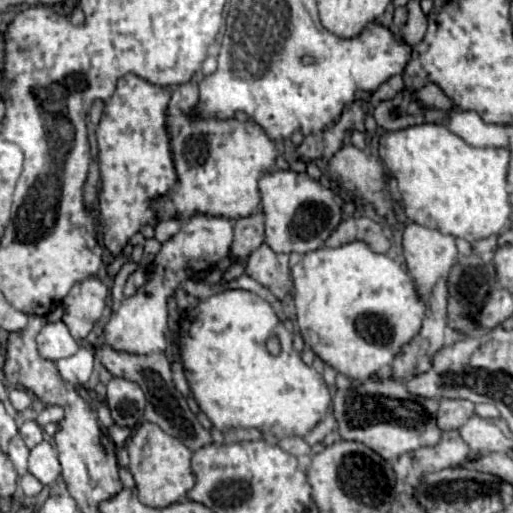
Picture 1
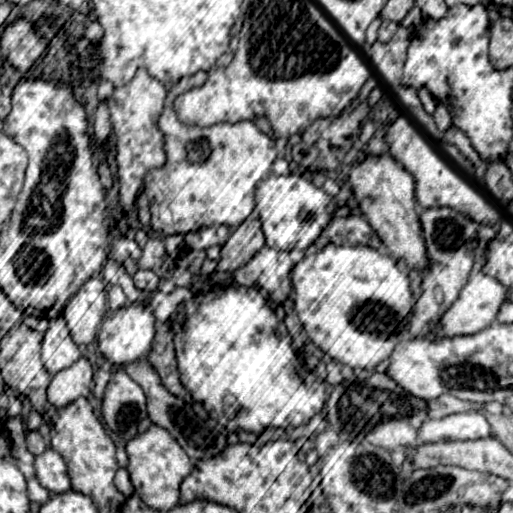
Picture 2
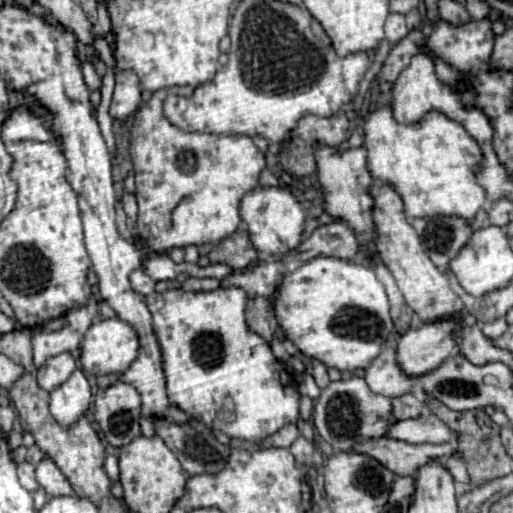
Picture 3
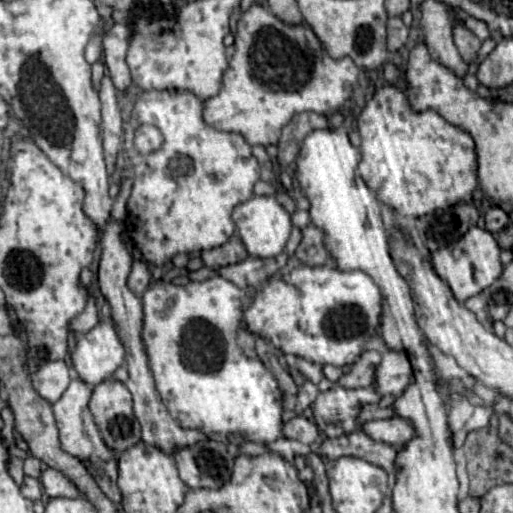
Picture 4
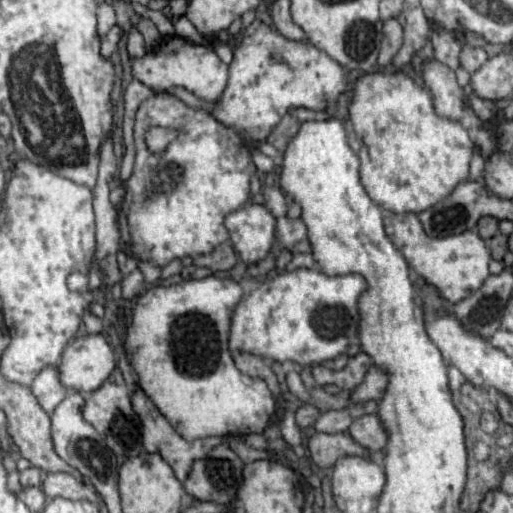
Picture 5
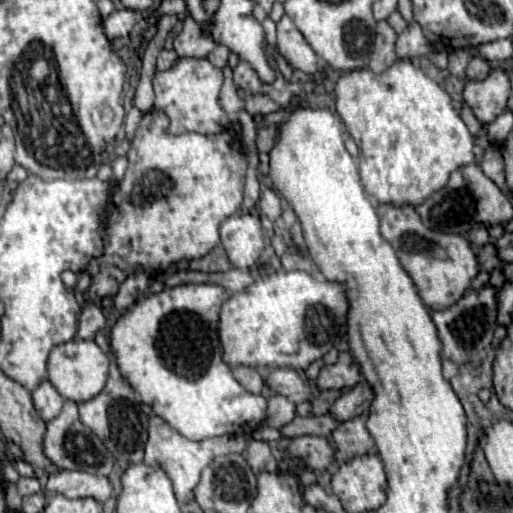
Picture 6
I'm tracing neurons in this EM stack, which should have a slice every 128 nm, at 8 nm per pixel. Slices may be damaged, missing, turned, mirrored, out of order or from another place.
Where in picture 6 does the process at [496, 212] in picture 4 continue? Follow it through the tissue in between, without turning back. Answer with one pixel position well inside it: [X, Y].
[479, 236]

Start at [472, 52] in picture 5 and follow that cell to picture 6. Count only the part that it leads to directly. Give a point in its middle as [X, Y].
[478, 68]

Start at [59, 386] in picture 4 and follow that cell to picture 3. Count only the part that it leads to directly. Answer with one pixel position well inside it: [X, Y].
[51, 375]

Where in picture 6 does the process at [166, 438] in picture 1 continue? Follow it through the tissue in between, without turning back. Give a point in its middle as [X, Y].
[147, 509]

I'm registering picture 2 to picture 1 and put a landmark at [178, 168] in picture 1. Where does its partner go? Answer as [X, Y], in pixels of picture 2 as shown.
[185, 163]

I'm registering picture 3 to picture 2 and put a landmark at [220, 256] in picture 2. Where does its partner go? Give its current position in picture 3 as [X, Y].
[216, 259]

